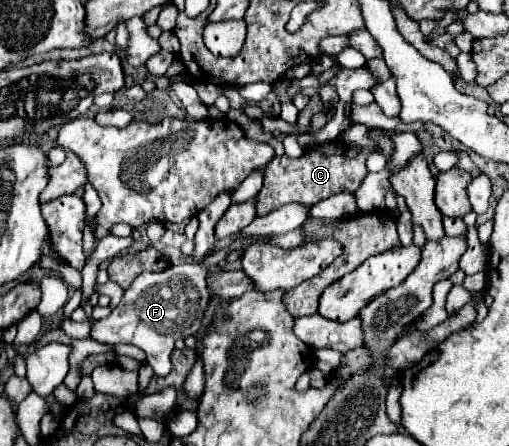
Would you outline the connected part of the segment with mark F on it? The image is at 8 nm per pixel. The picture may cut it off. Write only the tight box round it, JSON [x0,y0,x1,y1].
[91,263,211,377]

